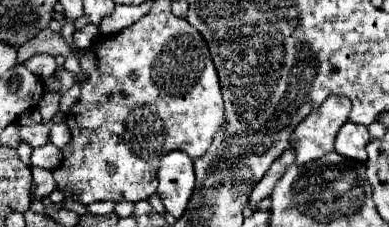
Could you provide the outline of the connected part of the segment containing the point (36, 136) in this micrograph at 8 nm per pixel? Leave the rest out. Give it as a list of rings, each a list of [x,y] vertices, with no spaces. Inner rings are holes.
[[[57,113],[53,119],[45,121],[45,123],[37,123],[37,125],[31,125],[31,127],[21,127],[21,131],[19,131],[20,139],[29,143],[33,148],[43,146],[49,143],[51,127],[61,123],[61,121],[63,121],[63,113]]]

